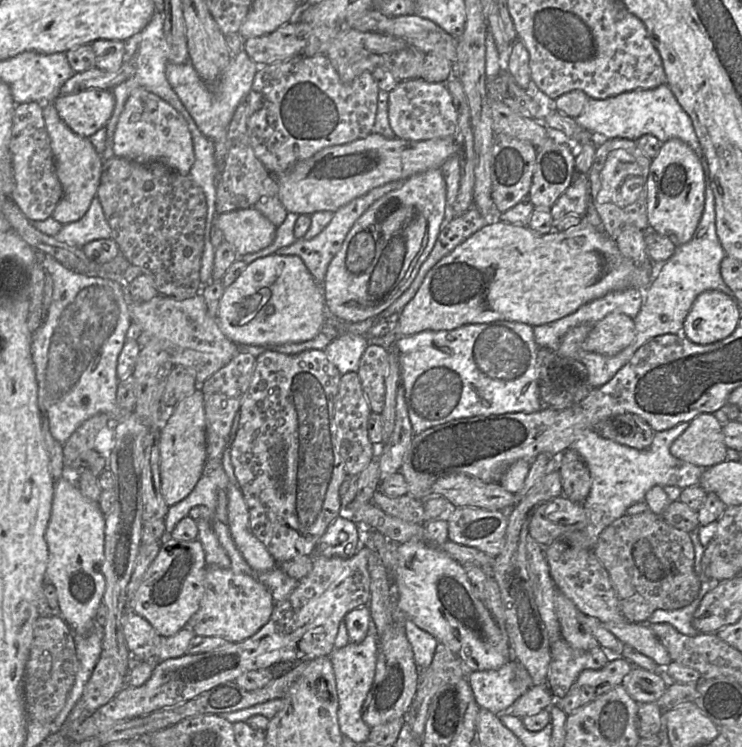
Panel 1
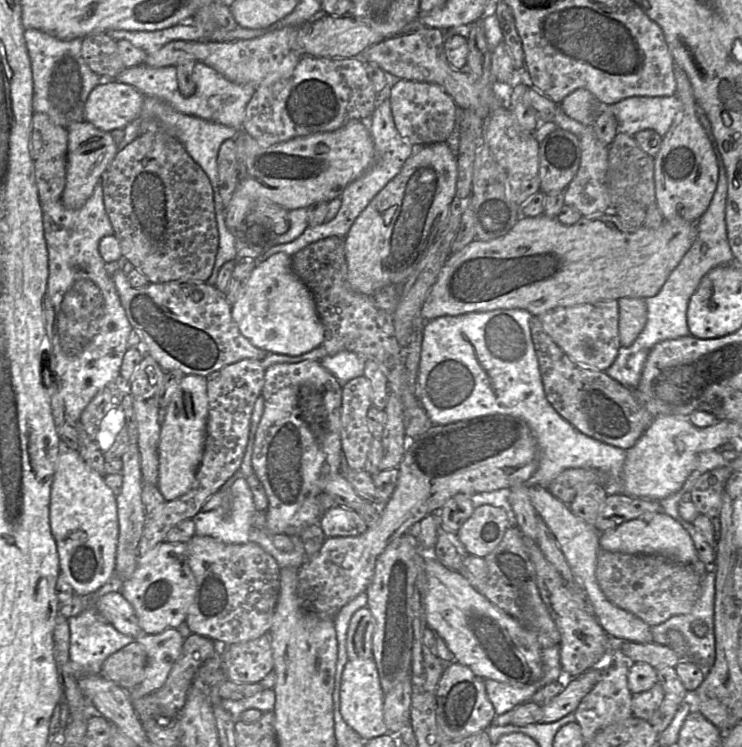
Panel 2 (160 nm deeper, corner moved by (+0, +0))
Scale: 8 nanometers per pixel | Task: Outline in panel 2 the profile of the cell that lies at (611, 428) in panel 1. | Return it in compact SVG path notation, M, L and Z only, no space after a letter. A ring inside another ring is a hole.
M531 317L531 336L539 362L545 396L557 413L583 434L622 449L629 449L641 438L653 421L653 416L636 397L634 390L609 377L605 371L596 371L574 362L545 333L540 317Z

